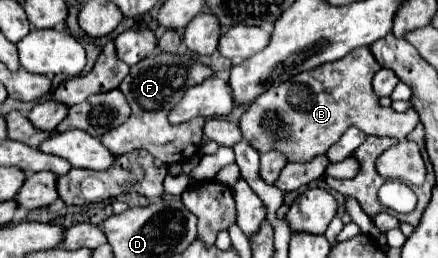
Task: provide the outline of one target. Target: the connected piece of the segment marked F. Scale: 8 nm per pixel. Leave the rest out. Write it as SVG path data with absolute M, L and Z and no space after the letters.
M158 50L156 54L144 58L142 62L138 62L130 68L130 74L120 84L120 90L126 96L126 100L132 108L132 114L122 126L110 130L110 134L102 136L100 140L116 156L132 152L132 150L148 150L154 158L162 160L168 166L192 158L200 150L202 126L206 120L204 118L192 118L188 122L174 126L168 122L168 112L180 102L180 96L188 88L192 88L192 86L196 86L196 84L200 84L212 76L214 76L214 70L210 66L198 62L196 56L190 52L172 54L172 52L160 52Z

